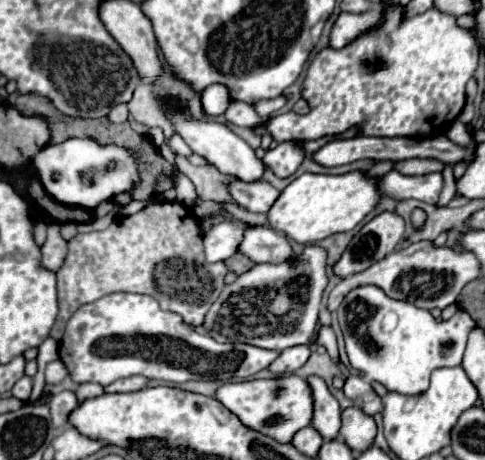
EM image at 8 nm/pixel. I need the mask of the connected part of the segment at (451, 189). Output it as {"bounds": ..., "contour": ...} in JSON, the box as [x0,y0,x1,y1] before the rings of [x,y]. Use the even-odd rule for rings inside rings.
{"bounds":[436,164,456,206],"contour":[[[446,164],[444,170],[442,170],[442,174],[444,174],[444,190],[442,190],[440,200],[438,200],[436,206],[448,206],[448,202],[456,194],[456,180],[454,180],[454,174],[452,174],[452,164]]]}

